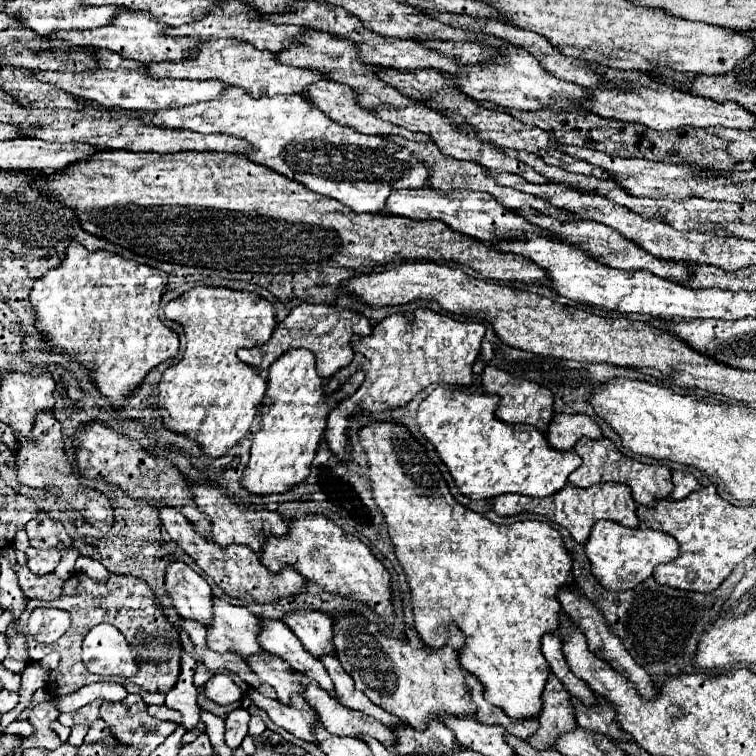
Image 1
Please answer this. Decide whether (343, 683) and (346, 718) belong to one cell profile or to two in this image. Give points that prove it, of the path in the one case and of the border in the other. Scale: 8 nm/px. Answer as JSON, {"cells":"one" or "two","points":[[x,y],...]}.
{"cells":"two","points":[[332,694],[332,697],[343,704],[344,707],[360,710],[363,714],[372,716],[375,720],[383,723],[384,727],[389,727],[393,730]]}

